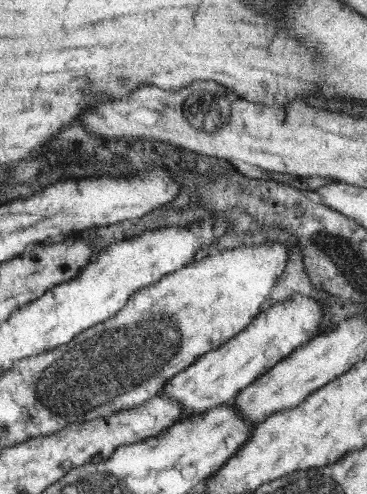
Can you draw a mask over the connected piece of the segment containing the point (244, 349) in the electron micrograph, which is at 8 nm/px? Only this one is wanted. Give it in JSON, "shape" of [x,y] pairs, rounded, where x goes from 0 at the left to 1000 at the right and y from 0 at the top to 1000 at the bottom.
{"shape":[[[798,593],[779,609],[736,615],[684,646],[681,658],[654,670],[640,684],[621,686],[608,700],[564,711],[507,747],[450,775],[439,800],[482,812],[499,824],[496,846],[561,836],[580,824],[629,814],[654,789],[703,771],[752,733],[779,725],[796,709],[842,692],[872,658],[875,621],[845,597]]]}

